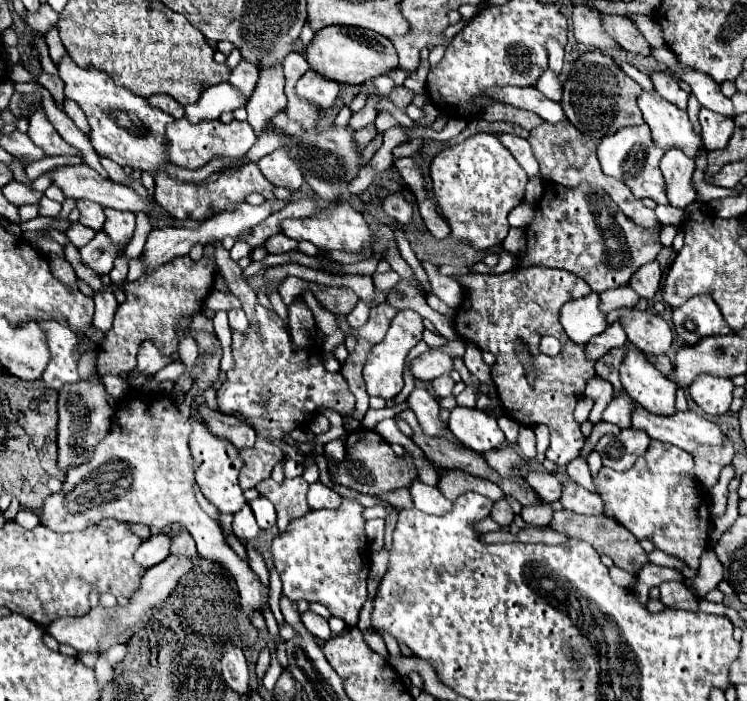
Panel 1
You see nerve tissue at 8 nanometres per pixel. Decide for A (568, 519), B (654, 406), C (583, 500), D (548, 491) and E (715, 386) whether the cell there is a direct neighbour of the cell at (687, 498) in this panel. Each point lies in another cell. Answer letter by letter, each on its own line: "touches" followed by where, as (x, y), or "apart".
A: touches (622, 525)
B: apart
C: touches (602, 501)
D: apart
E: apart

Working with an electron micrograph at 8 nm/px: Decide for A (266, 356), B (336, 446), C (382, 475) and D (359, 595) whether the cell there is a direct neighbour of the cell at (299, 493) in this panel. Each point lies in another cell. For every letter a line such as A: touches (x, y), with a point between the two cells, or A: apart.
A: touches (262, 480)
B: apart
C: apart
D: touches (293, 520)

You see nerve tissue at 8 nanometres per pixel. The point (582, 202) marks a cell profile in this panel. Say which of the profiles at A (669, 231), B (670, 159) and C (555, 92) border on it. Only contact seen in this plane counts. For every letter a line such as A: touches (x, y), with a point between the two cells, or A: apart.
A: touches (659, 239)
B: apart
C: apart

